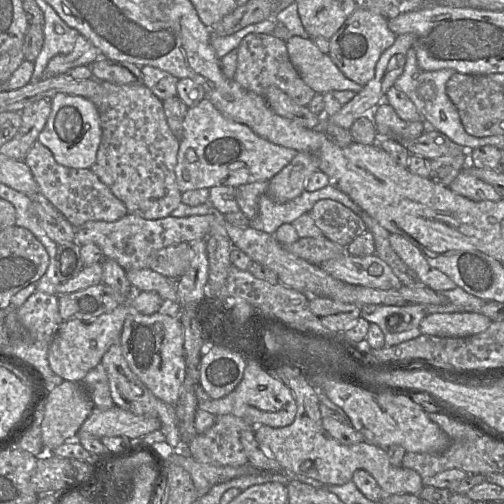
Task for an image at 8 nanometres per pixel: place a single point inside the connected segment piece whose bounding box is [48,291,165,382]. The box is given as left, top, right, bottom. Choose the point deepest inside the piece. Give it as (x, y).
(78, 346)

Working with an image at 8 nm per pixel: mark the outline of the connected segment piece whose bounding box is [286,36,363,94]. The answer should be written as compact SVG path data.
M292 36L286 41L289 58L303 81L316 93L351 90L358 93L361 85L348 79L310 38Z

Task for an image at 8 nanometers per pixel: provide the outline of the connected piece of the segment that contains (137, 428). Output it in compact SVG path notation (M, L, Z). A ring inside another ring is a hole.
M114 405L108 410L94 409L79 429L95 437L125 436L132 441L161 429L158 417L140 416Z

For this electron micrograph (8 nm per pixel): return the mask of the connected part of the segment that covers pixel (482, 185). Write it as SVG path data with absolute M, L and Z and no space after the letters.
M467 165L451 182L448 188L454 193L476 202L501 200L500 194L490 184L472 174L472 169L479 168Z

